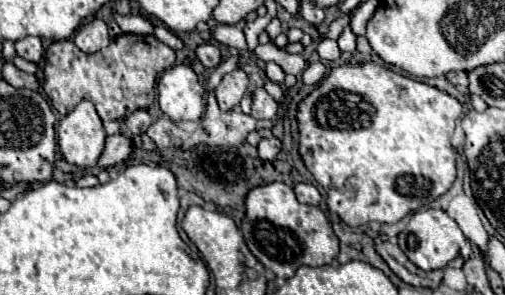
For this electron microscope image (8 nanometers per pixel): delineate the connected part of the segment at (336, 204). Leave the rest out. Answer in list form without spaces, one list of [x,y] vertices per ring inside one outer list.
[[[345,64],[345,66],[337,66],[333,68],[325,80],[317,86],[317,90],[313,90],[299,106],[299,132],[301,132],[301,138],[299,138],[299,154],[307,166],[307,170],[315,176],[315,180],[325,188],[327,192],[327,206],[333,214],[337,214],[347,226],[355,228],[355,226],[363,226],[363,224],[369,224],[369,222],[387,222],[387,224],[393,224],[393,222],[399,222],[401,218],[405,218],[407,214],[419,210],[421,206],[429,206],[433,200],[437,200],[439,196],[443,196],[453,180],[455,180],[455,150],[451,146],[451,134],[455,130],[455,122],[461,114],[463,106],[451,98],[449,94],[429,86],[429,84],[423,84],[419,80],[413,80],[413,78],[407,78],[399,72],[393,72],[391,68],[387,66],[379,66],[379,64]]]

